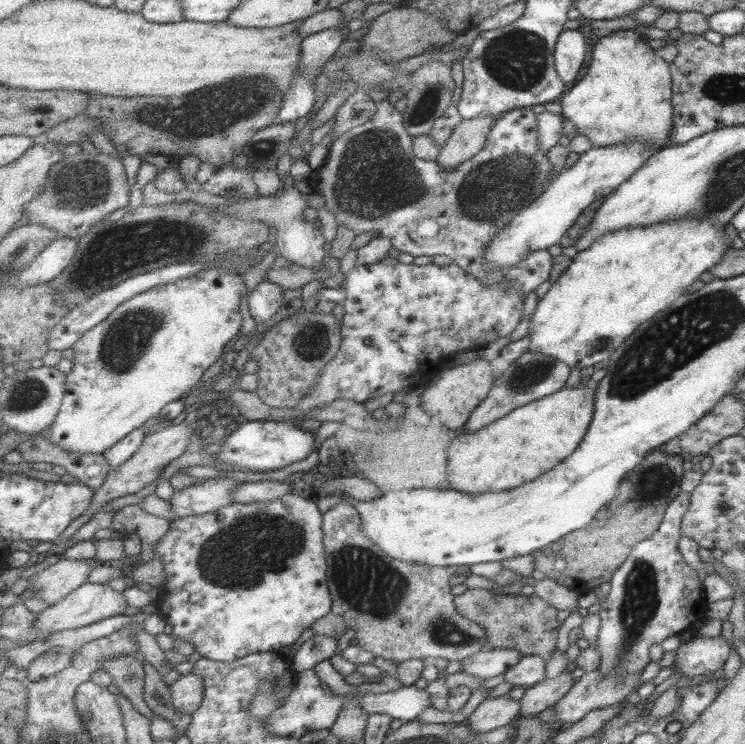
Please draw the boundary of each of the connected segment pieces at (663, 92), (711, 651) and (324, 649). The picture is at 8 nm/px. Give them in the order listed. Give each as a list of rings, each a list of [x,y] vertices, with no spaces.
[[[618,29],[594,44],[587,72],[566,94],[561,95],[560,105],[562,116],[575,124],[578,134],[585,136],[592,146],[611,146],[635,138],[660,149],[671,144],[667,137],[672,129],[671,94],[669,63],[648,46],[645,36],[641,38],[633,29]]]
[[[695,635],[675,649],[675,657],[670,666],[675,666],[681,672],[681,676],[687,678],[715,672],[722,668],[729,656],[729,650],[729,643],[721,636]]]
[[[315,634],[311,640],[305,641],[296,654],[291,658],[291,673],[297,675],[323,660],[330,660],[339,649],[339,638]]]

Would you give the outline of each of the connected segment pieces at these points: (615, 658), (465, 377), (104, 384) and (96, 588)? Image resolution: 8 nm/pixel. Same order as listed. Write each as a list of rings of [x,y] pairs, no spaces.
[[[680,492],[675,499],[666,506],[663,518],[655,532],[633,546],[627,558],[615,569],[609,580],[609,591],[600,605],[598,615],[600,627],[595,640],[594,649],[600,656],[597,672],[601,678],[627,678],[629,675],[640,674],[648,663],[647,650],[651,644],[660,644],[667,636],[680,634],[683,628],[700,620],[707,602],[703,598],[702,586],[697,571],[687,565],[678,550],[680,537],[679,528],[683,513],[690,503],[690,494]]]
[[[476,359],[468,364],[461,364],[445,369],[437,374],[432,385],[421,396],[421,408],[431,417],[437,417],[449,429],[461,429],[470,418],[471,411],[485,399],[491,388],[491,366],[487,360]]]
[[[214,269],[204,271],[200,276],[193,276],[192,278],[179,280],[177,283],[165,284],[153,288],[151,291],[135,296],[135,299],[127,300],[127,303],[119,305],[101,324],[95,326],[88,333],[85,333],[83,338],[79,339],[79,342],[72,349],[74,352],[74,357],[71,361],[73,367],[71,372],[67,374],[66,395],[64,396],[61,411],[59,411],[57,418],[50,426],[47,435],[48,439],[53,444],[61,446],[63,450],[67,450],[67,452],[73,451],[77,452],[77,454],[104,454],[104,452],[113,448],[115,443],[123,440],[125,436],[130,435],[134,430],[141,428],[151,418],[159,418],[159,412],[163,410],[163,406],[167,406],[173,400],[181,400],[195,384],[199,384],[199,380],[203,378],[203,374],[215,362],[221,360],[221,356],[225,354],[225,348],[229,346],[229,342],[237,334],[240,334],[241,326],[243,326],[243,316],[241,316],[241,308],[239,308],[241,306],[241,297],[245,295],[248,298],[249,294],[250,292],[247,291],[247,286],[245,286],[241,274],[228,272],[224,269]]]
[[[87,581],[69,596],[65,596],[61,602],[50,607],[47,606],[46,609],[42,610],[39,618],[35,619],[35,626],[41,632],[56,633],[65,629],[87,626],[104,618],[123,614],[127,606],[127,600],[121,591],[113,590],[108,584],[92,584]]]

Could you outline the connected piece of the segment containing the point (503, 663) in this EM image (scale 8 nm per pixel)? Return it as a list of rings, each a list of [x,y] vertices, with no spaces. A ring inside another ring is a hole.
[[[489,648],[458,660],[461,664],[459,670],[465,674],[471,674],[471,676],[477,676],[481,680],[488,680],[497,674],[503,674],[508,668],[515,665],[519,658],[521,658],[521,654],[517,650]]]

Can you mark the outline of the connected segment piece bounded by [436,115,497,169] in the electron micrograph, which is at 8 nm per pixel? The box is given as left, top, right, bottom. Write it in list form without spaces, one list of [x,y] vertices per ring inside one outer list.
[[[477,116],[471,119],[461,119],[454,126],[450,137],[442,145],[436,158],[443,167],[454,169],[461,162],[477,154],[487,138],[489,128],[493,126],[497,116]]]

